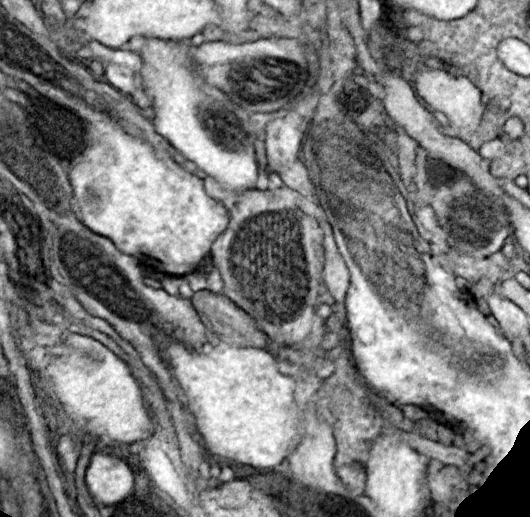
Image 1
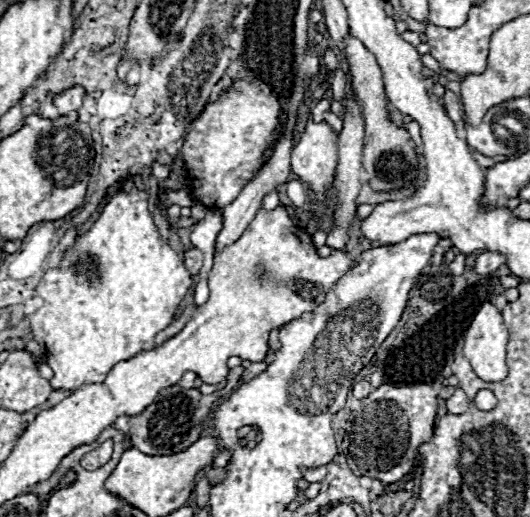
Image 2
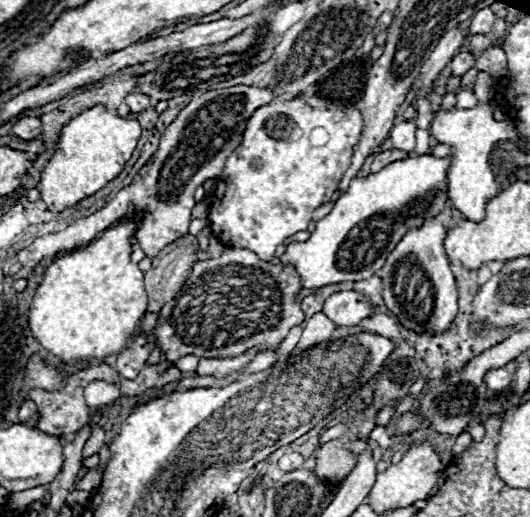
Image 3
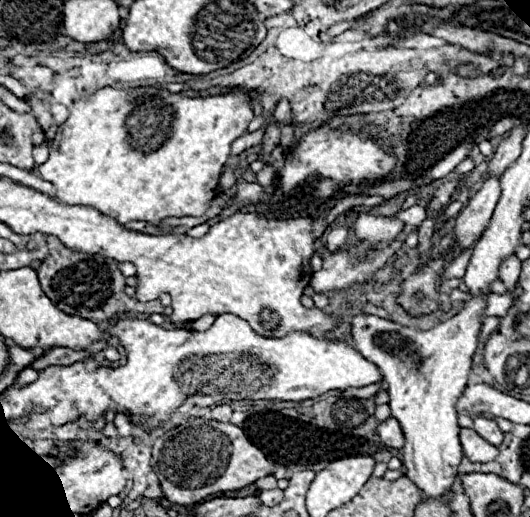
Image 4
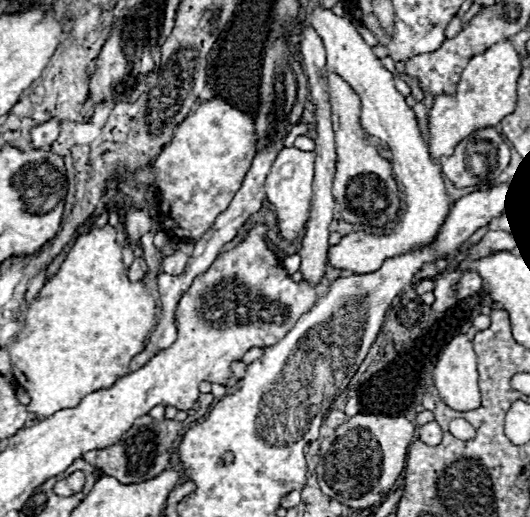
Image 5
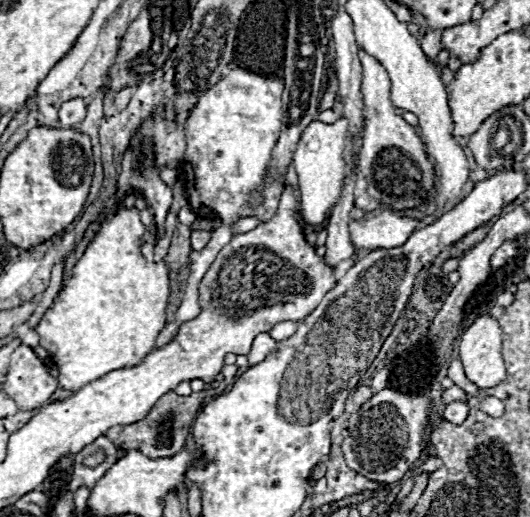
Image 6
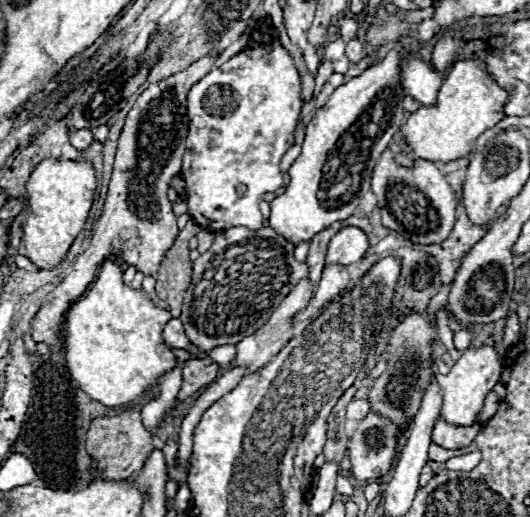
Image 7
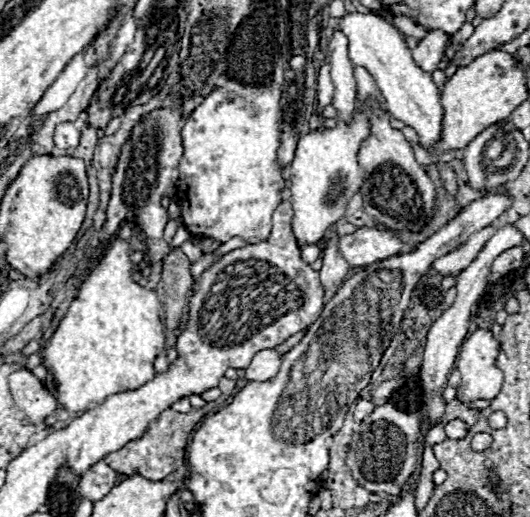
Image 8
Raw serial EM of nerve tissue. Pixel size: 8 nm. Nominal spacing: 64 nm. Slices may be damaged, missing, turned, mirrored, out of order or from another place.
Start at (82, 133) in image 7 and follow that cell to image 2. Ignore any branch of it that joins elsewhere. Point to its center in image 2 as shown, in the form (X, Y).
(71, 101)

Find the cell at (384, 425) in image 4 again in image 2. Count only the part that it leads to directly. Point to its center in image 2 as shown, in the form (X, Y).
(488, 262)

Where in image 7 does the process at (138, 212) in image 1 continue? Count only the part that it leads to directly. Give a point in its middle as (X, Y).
(242, 118)

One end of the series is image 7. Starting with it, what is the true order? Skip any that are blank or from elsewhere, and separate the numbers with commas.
7, 3, 1, 8, 6, 5, 2, 4

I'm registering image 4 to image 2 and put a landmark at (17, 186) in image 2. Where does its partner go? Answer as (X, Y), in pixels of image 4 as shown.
(171, 18)

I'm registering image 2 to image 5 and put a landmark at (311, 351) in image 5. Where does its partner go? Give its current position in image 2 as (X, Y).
(338, 325)

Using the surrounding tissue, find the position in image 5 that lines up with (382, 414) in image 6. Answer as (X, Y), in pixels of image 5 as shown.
(356, 440)

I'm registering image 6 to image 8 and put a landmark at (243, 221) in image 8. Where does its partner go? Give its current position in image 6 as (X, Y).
(247, 205)

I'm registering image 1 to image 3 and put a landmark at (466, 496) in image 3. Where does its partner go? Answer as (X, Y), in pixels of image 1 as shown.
(483, 49)

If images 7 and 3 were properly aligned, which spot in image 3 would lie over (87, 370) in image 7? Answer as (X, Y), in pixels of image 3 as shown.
(53, 324)

